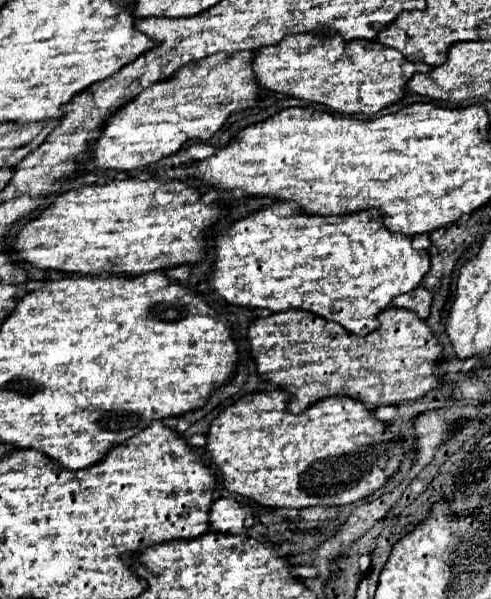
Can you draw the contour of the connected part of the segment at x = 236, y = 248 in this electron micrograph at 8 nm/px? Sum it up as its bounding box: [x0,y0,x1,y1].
[209,202,431,336]

